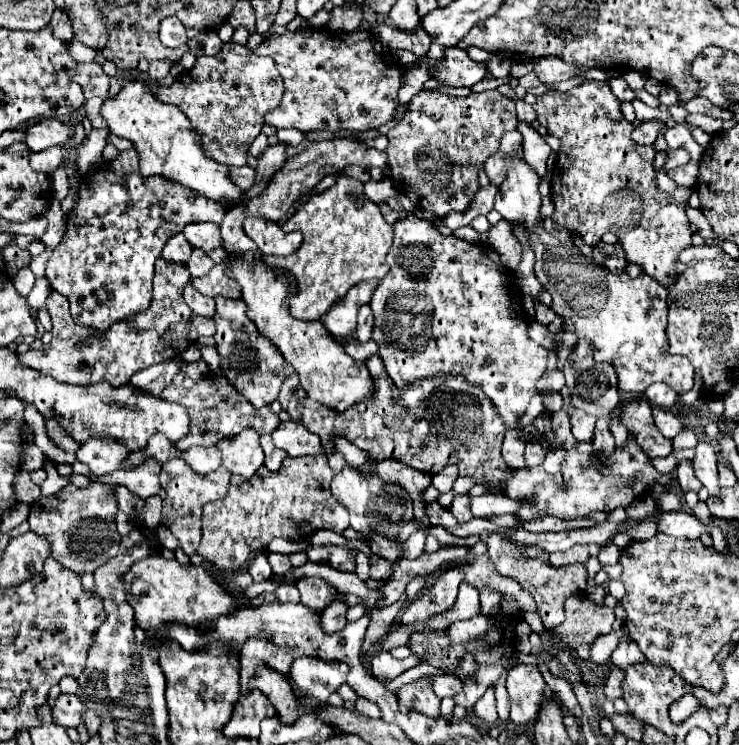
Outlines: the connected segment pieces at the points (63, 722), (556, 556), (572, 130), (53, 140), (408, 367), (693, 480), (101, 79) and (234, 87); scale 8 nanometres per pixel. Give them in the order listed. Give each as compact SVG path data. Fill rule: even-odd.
M60 694L56 700L56 706L52 708L52 716L54 716L56 724L60 724L64 728L70 728L70 726L76 728L82 722L84 710L86 710L86 706L78 696Z
M596 544L575 545L565 552L555 552L550 555L550 564L556 566L567 566L574 563L585 564L588 558L597 556L600 546Z
M586 82L566 94L552 92L538 98L534 104L536 120L548 130L550 136L560 140L560 152L556 166L552 170L552 202L554 214L552 220L558 226L576 232L584 244L596 246L602 236L602 228L614 232L620 240L620 246L626 254L626 260L644 268L648 276L658 280L662 286L670 288L674 278L668 276L676 266L676 256L680 250L690 246L690 228L684 212L684 202L690 196L690 188L678 186L676 192L666 194L654 188L654 148L652 146L636 146L630 138L634 124L628 122L620 110L620 100L610 92L608 84L602 82Z
M48 118L44 122L24 128L24 134L26 134L24 144L28 146L28 150L40 152L50 146L64 146L72 136L72 128L60 120Z
M414 214L394 224L394 244L386 258L412 260L412 272L392 272L386 280L382 280L372 296L372 310L374 304L416 304L414 308L404 310L390 306L380 314L374 326L372 338L378 344L378 354L394 384L402 388L436 374L462 374L468 382L482 388L486 398L502 416L504 426L508 430L516 428L516 420L528 408L530 398L540 394L536 384L548 368L548 352L530 340L528 322L520 310L520 304L518 308L512 308L508 268L504 268L498 260L492 260L482 244L470 244L454 236L442 236L432 222ZM430 304L440 304L440 312L430 308ZM410 312L412 320L406 316Z
M682 460L676 468L676 478L678 478L678 484L682 488L682 492L698 492L702 486L700 486L700 480L694 476L694 470L692 470L692 462L690 460Z
M98 62L80 64L78 66L78 74L72 76L72 82L76 82L76 84L82 86L86 100L90 100L94 96L108 98L110 76L102 70L102 66Z
M226 42L216 56L200 56L192 70L184 70L180 76L176 76L172 86L160 86L156 98L164 104L178 106L188 116L188 120L194 124L194 130L202 136L204 152L210 158L214 158L216 162L224 162L228 166L244 166L248 162L250 146L264 126L264 116L280 104L282 90L282 78L272 58L256 56L246 46Z

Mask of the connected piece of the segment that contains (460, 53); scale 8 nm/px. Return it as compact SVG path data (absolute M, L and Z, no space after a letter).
M462 48L444 50L444 64L438 70L432 70L432 76L438 78L446 86L474 86L484 80L488 70L484 70L484 62L474 62Z

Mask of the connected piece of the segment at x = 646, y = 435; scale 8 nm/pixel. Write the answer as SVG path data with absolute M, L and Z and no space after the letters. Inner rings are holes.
M646 400L630 402L618 416L618 420L628 428L628 432L636 438L640 448L650 458L664 458L672 454L672 440L662 436L652 420L652 408Z

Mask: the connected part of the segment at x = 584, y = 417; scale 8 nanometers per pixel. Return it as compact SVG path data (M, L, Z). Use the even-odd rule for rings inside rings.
M572 408L570 410L570 422L572 422L572 434L574 438L580 442L590 442L592 440L592 434L594 434L594 424L596 424L596 418L594 416L588 416L586 412L578 410L578 408Z

